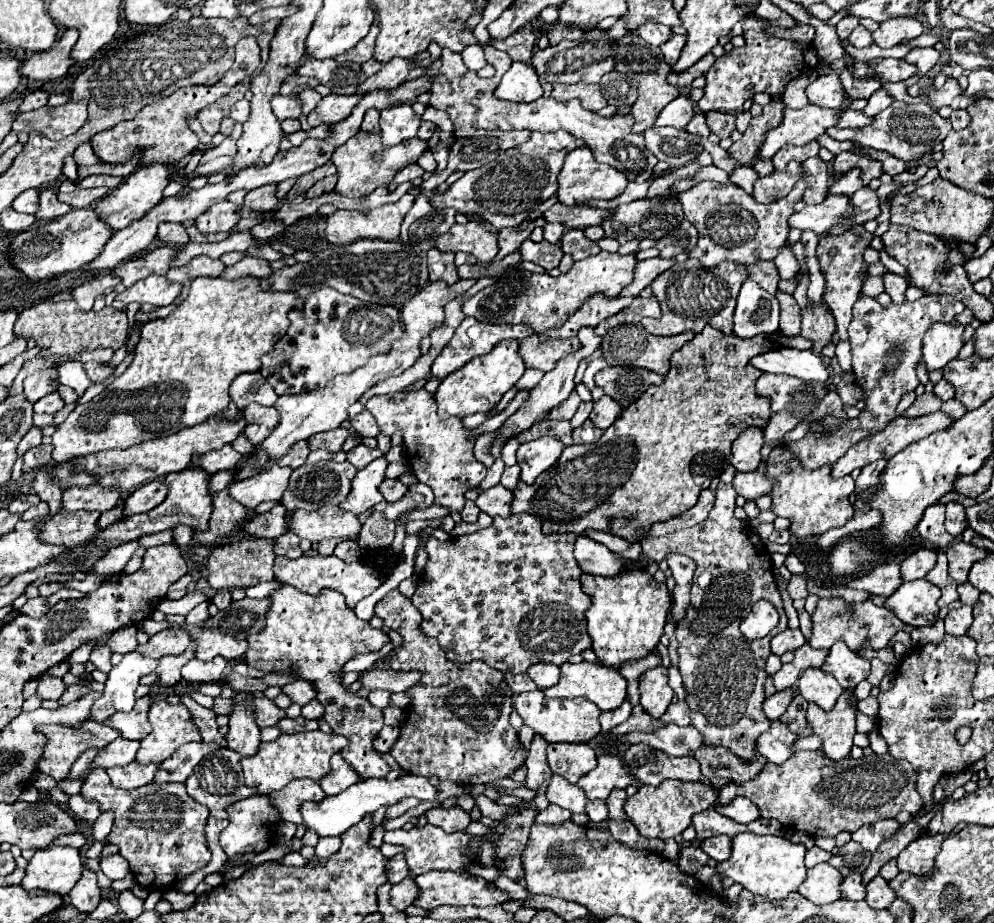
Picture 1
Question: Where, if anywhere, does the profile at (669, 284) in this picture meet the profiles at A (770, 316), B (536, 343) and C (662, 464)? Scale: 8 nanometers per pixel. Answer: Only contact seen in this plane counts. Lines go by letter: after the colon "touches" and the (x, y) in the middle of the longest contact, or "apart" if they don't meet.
A: touches (735, 306)
B: apart
C: touches (715, 329)

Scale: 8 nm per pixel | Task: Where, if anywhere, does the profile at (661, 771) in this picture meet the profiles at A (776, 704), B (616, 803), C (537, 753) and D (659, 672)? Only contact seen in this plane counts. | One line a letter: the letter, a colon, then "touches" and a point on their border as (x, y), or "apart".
A: apart
B: apart
C: apart
D: apart

